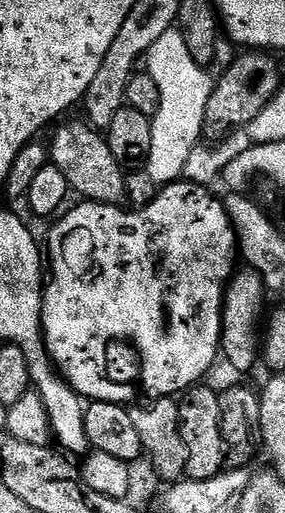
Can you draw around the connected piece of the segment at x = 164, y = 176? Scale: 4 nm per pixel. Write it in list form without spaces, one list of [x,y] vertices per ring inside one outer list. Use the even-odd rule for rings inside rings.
[[[178,28],[165,31],[161,39],[153,43],[147,57],[148,74],[156,81],[160,91],[160,106],[152,118],[153,147],[145,171],[153,175],[156,185],[162,187],[182,178],[185,163],[191,151],[198,146],[203,106],[201,85],[209,85],[211,79],[206,75],[208,72],[189,54]]]

